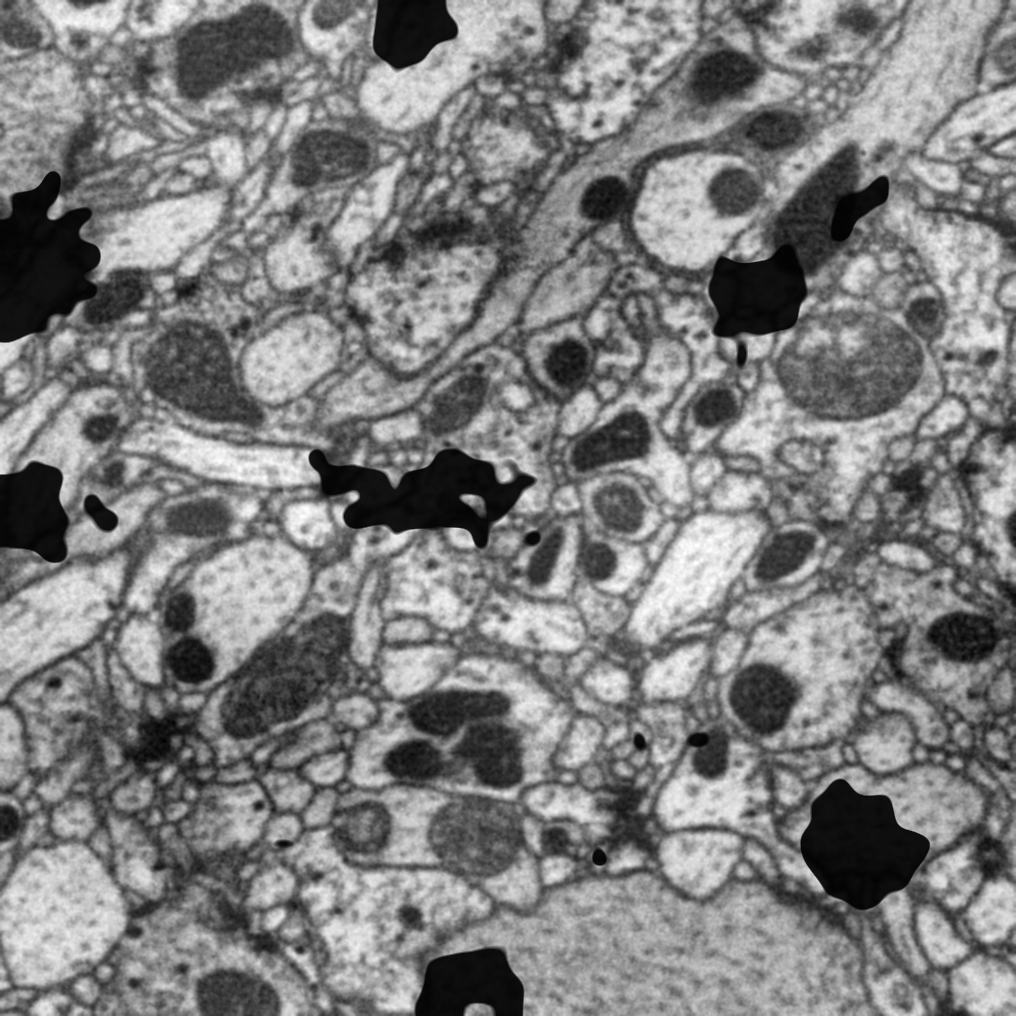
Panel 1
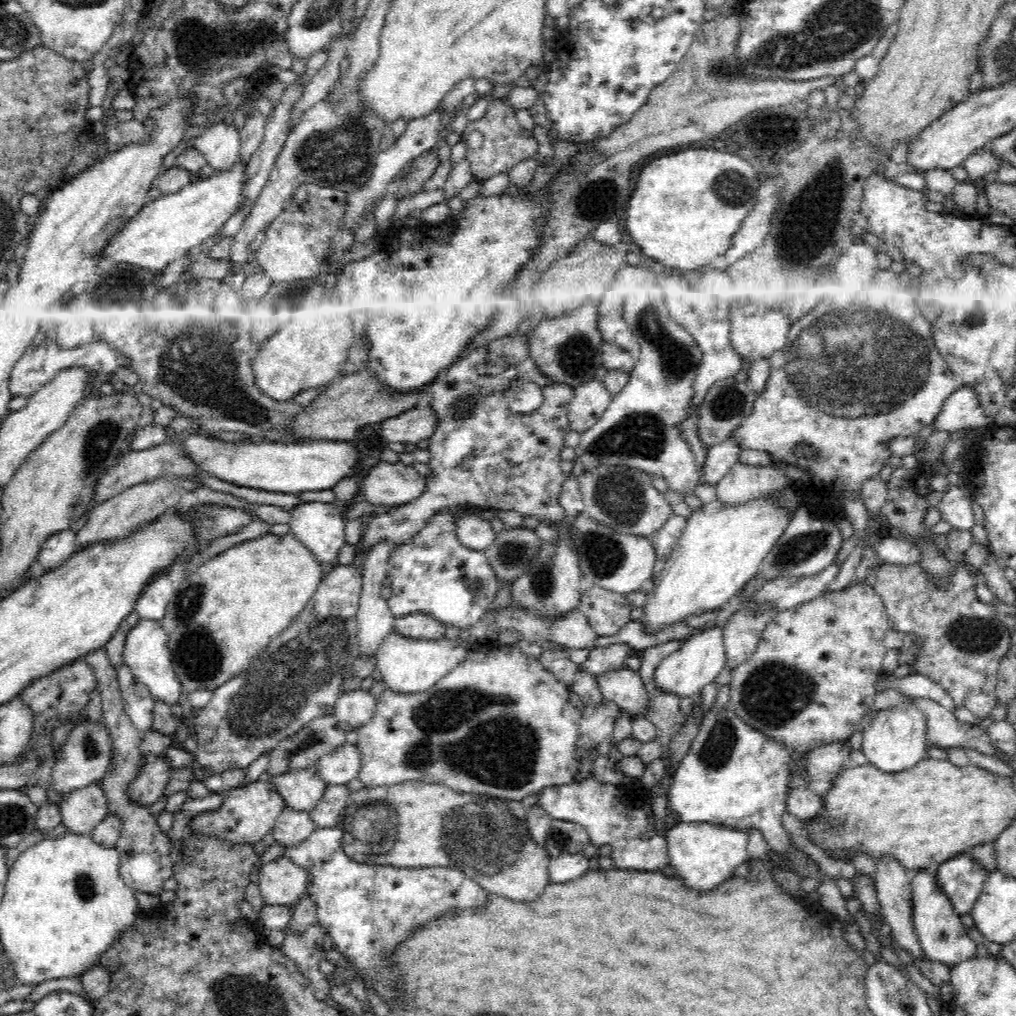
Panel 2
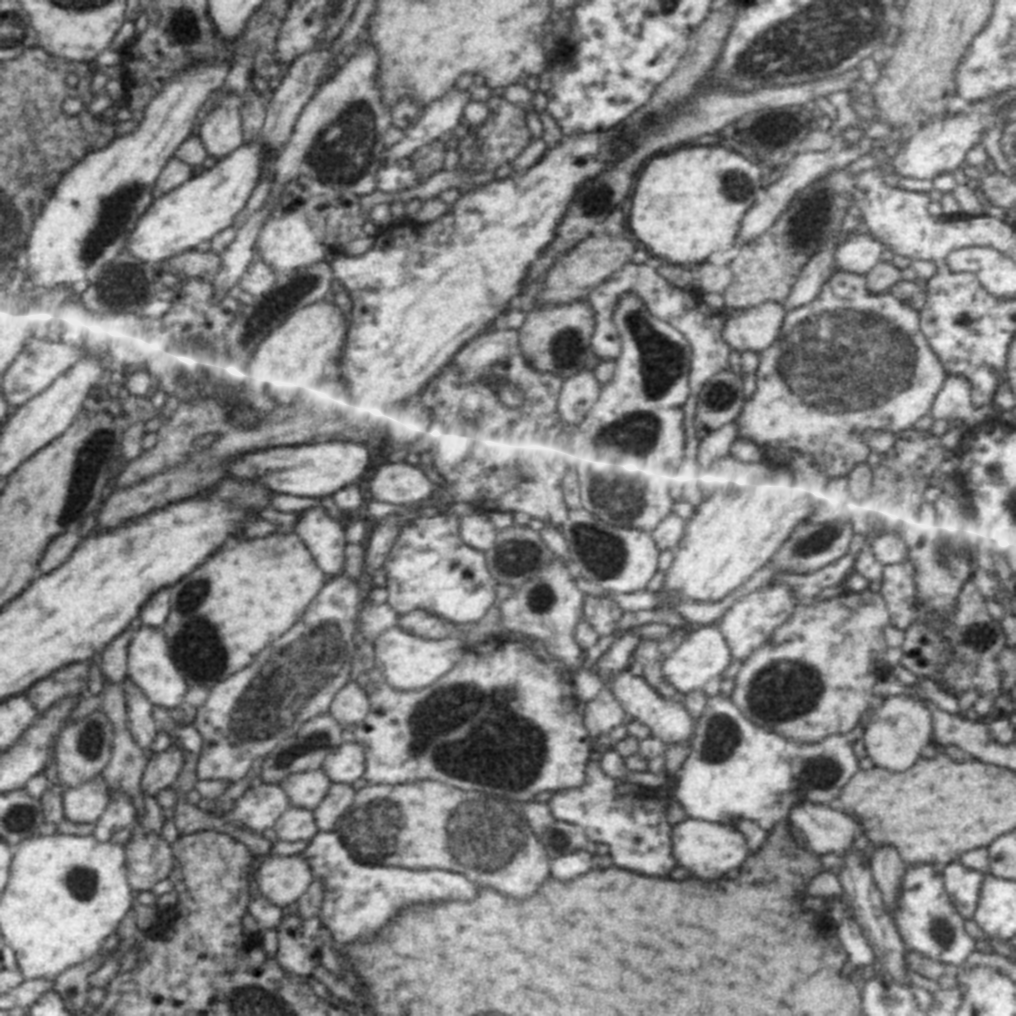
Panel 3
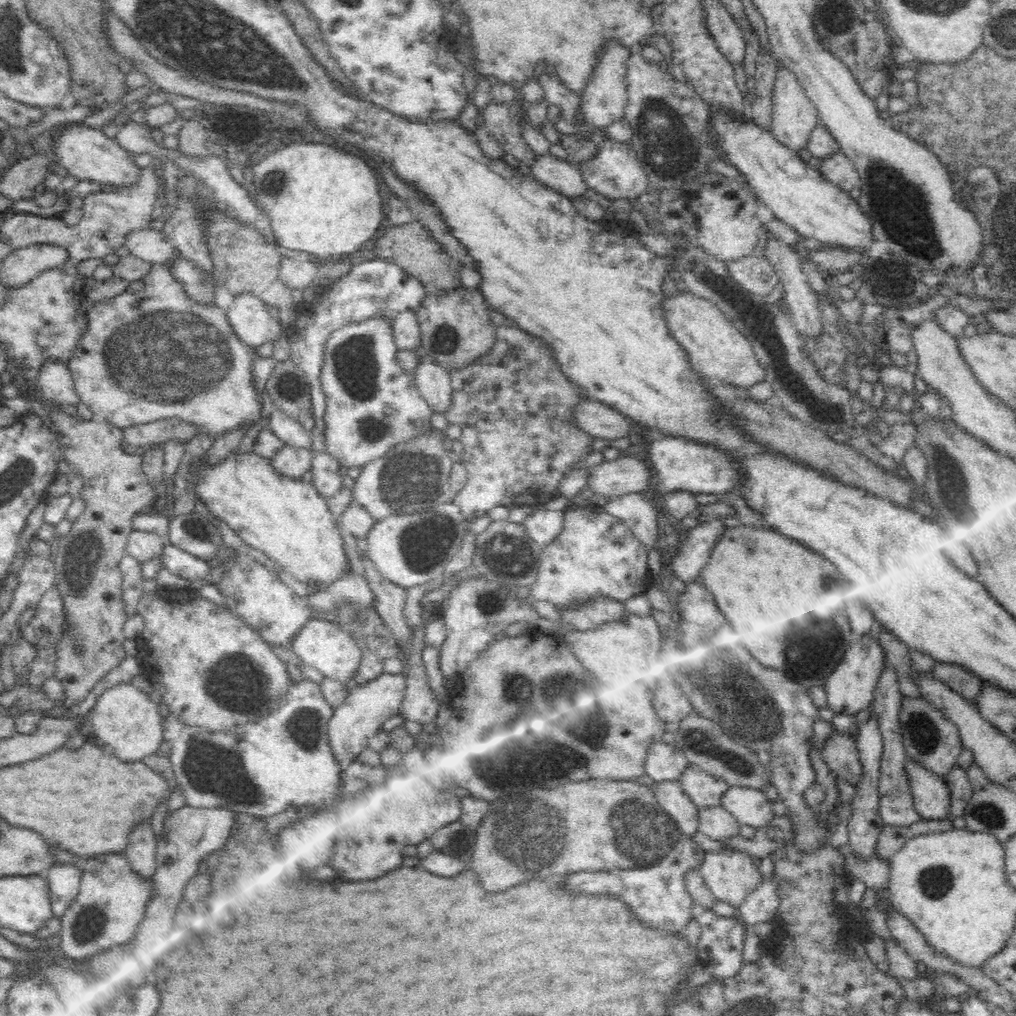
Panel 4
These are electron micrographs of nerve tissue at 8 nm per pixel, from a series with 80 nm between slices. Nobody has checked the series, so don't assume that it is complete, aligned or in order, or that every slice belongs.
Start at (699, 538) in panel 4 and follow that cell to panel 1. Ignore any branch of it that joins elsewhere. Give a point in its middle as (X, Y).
(308, 523)

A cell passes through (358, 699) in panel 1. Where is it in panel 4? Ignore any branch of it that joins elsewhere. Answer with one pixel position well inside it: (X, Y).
(670, 704)

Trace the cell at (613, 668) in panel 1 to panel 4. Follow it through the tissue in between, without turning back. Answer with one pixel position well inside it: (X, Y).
(361, 715)

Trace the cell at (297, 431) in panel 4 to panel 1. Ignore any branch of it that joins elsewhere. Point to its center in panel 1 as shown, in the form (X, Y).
(708, 470)

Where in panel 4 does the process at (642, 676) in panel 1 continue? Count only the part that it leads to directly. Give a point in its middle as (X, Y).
(319, 644)

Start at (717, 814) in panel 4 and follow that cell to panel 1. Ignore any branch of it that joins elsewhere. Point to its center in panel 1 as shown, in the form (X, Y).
(281, 831)

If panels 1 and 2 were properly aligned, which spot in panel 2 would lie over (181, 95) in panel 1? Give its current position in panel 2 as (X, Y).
(175, 95)

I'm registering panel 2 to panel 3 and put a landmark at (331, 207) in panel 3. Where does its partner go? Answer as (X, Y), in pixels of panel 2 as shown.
(331, 208)

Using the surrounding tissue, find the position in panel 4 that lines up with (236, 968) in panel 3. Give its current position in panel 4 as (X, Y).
(779, 970)

